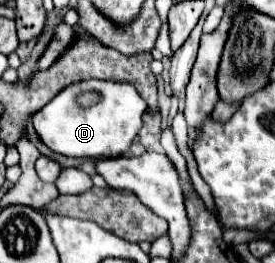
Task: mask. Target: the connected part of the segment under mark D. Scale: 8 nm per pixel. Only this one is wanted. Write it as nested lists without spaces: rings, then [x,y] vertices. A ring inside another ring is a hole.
[[[77,81],[67,85],[59,95],[55,95],[41,111],[33,115],[35,131],[39,133],[41,141],[53,149],[55,153],[67,157],[113,157],[123,155],[131,141],[137,137],[143,121],[143,113],[147,111],[145,101],[137,93],[135,87],[129,83],[115,83],[115,81]],[[83,91],[97,91],[101,93],[101,101],[89,109],[81,109],[75,97]]]

